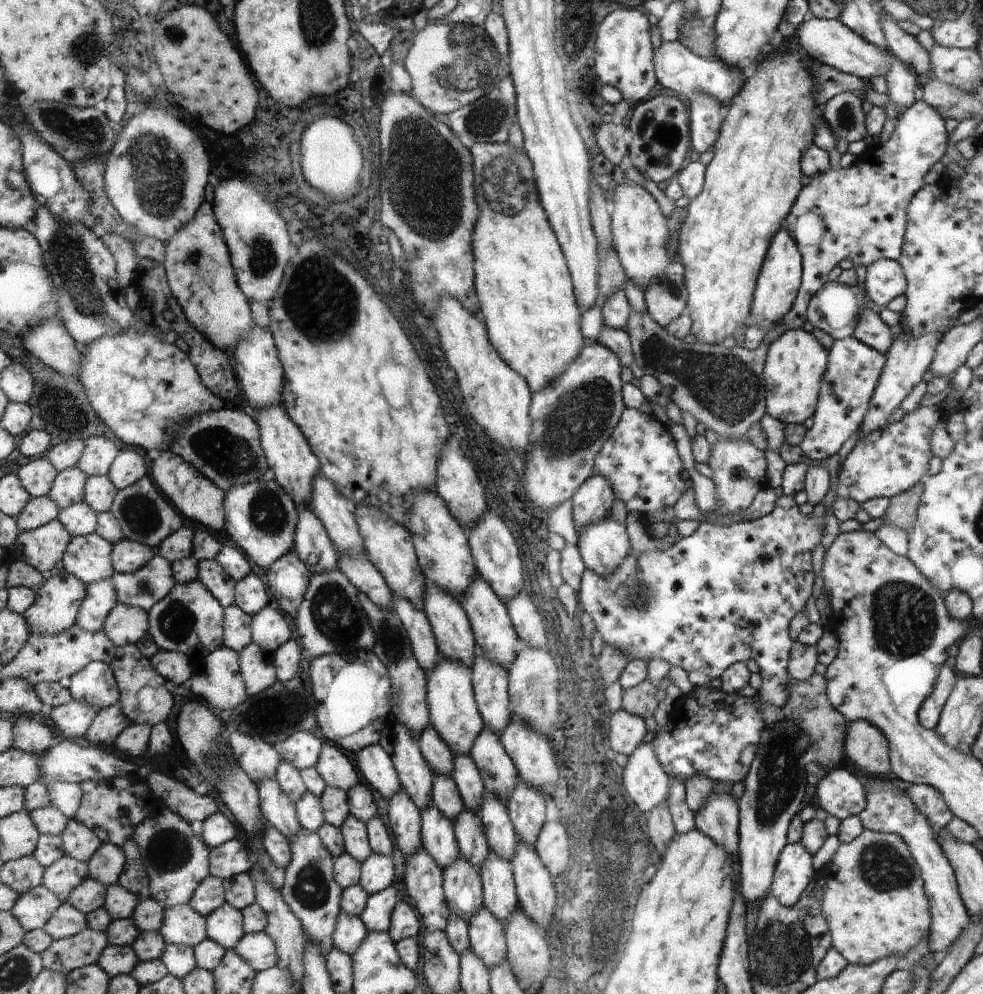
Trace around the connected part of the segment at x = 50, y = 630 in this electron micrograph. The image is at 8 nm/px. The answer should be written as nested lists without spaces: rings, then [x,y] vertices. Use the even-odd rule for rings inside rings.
[[[64,571],[47,580],[47,583],[37,590],[36,604],[26,612],[25,617],[34,632],[40,632],[44,636],[62,636],[64,632],[76,626],[78,614],[80,614],[86,596],[88,596],[88,585],[84,584],[78,576]]]

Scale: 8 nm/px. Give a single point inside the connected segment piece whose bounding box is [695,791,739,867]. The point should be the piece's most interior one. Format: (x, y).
(719, 818)

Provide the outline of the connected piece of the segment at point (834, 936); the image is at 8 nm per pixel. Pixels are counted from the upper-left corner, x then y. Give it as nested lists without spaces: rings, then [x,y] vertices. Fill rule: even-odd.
[[[864,829],[852,842],[840,844],[832,860],[822,870],[822,875],[826,878],[827,882],[824,886],[823,898],[823,914],[827,918],[828,925],[831,928],[831,944],[835,949],[844,957],[847,963],[861,964],[866,966],[875,963],[877,960],[882,960],[887,956],[901,956],[905,957],[911,948],[915,947],[928,932],[930,928],[930,912],[928,912],[928,900],[926,900],[926,889],[923,884],[923,876],[919,870],[919,866],[912,856],[910,846],[902,836],[892,833],[883,833]]]

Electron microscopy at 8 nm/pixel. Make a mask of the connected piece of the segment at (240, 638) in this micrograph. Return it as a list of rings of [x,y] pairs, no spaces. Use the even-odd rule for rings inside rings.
[[[232,605],[226,610],[226,646],[238,652],[243,651],[254,639],[251,636],[252,617],[240,605]]]

